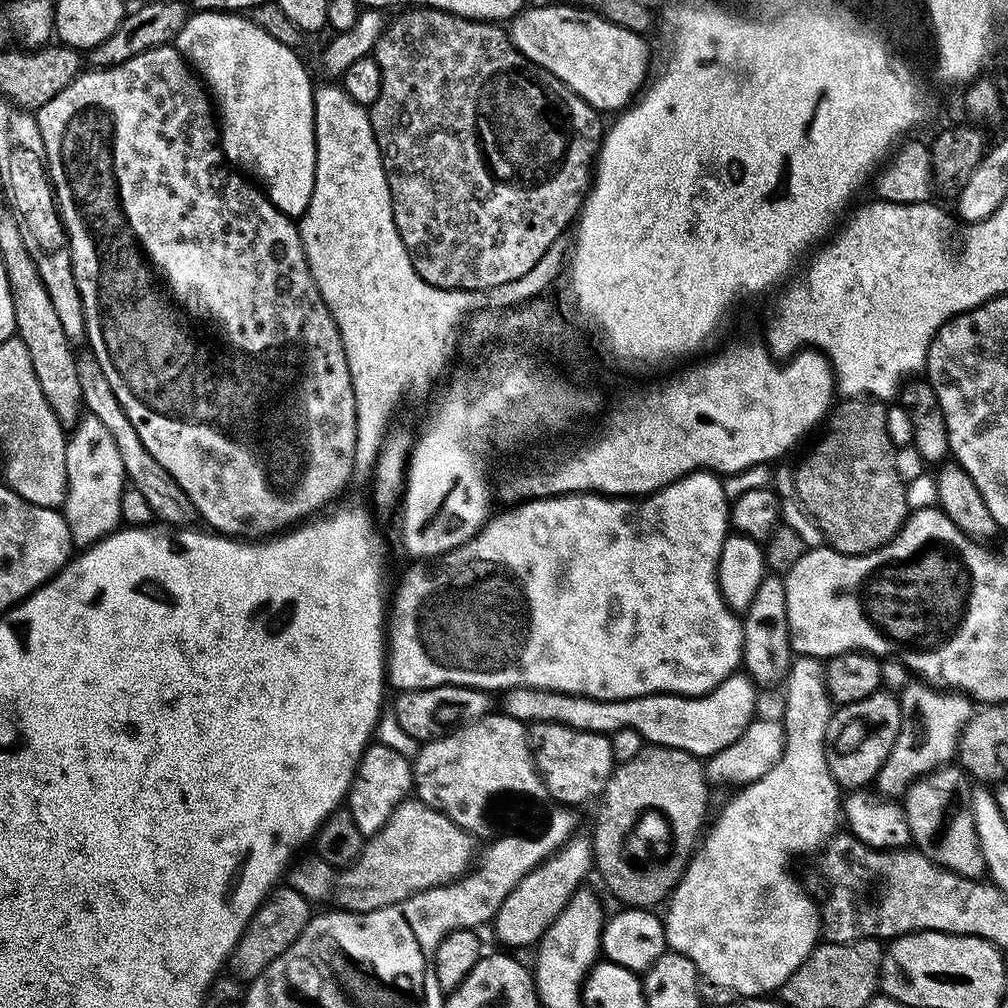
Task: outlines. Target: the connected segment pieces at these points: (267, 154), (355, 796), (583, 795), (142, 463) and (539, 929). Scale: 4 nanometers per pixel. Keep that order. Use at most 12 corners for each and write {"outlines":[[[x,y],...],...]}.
{"outlines":[[[192,12],[174,47],[224,107],[225,161],[303,216],[314,83],[247,15]],[[379,742],[360,756],[346,811],[378,834],[412,787],[412,760]],[[569,724],[528,728],[545,793],[595,801],[612,777],[612,742]],[[77,355],[83,407],[110,430],[125,477],[157,521],[197,519],[186,490],[142,446],[95,356]],[[572,839],[496,911],[505,949],[539,945],[594,868]]]}

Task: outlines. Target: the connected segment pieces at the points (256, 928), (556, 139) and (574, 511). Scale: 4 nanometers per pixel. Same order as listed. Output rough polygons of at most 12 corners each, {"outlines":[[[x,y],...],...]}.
{"outlines":[[[273,888],[230,957],[250,982],[302,934],[313,905]],[[496,22],[374,55],[394,226],[430,286],[569,231],[601,113]],[[717,473],[416,562],[386,680],[595,700],[741,667]]]}

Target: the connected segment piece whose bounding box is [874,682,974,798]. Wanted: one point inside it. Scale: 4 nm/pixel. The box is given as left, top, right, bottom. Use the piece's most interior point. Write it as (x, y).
(931, 720)

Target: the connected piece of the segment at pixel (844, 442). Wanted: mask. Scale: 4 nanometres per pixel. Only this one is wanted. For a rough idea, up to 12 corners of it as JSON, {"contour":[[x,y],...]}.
{"contour":[[841,399],[794,468],[827,547],[896,537],[908,492],[888,408]]}

